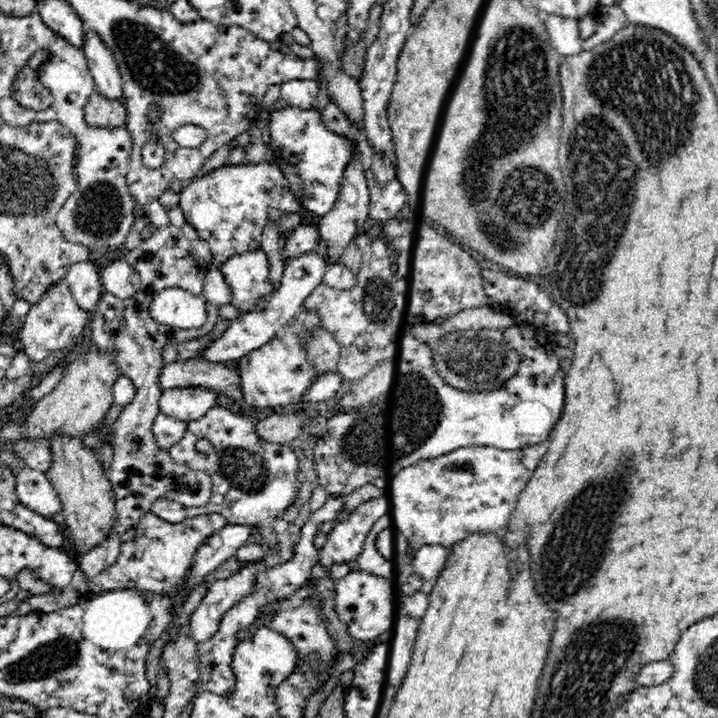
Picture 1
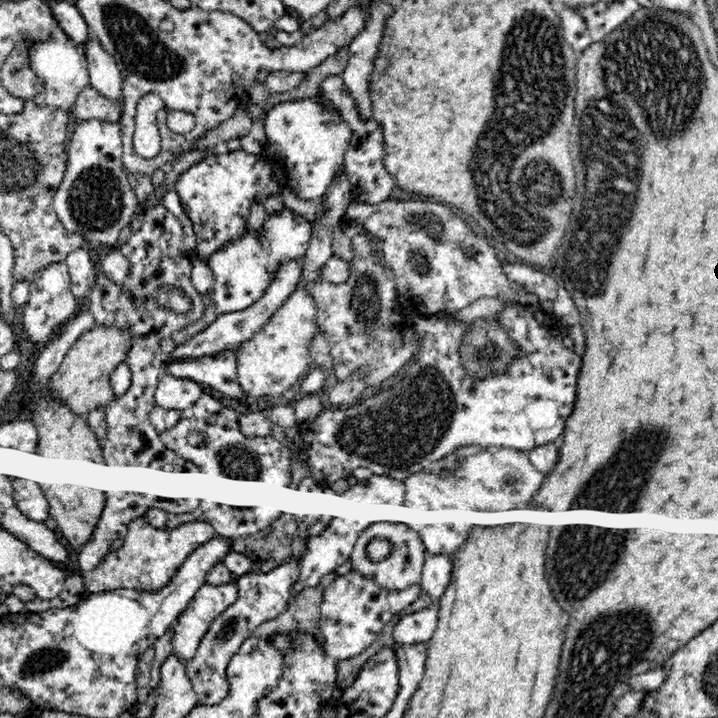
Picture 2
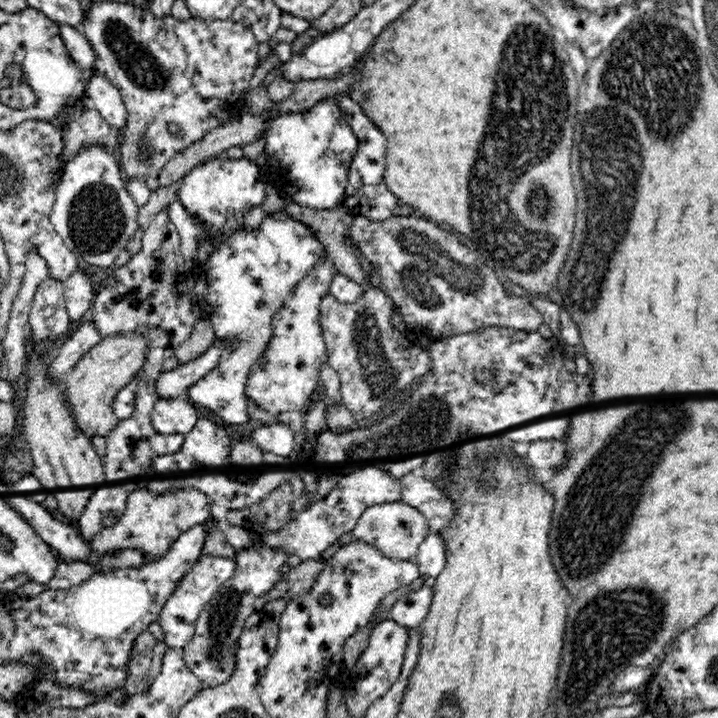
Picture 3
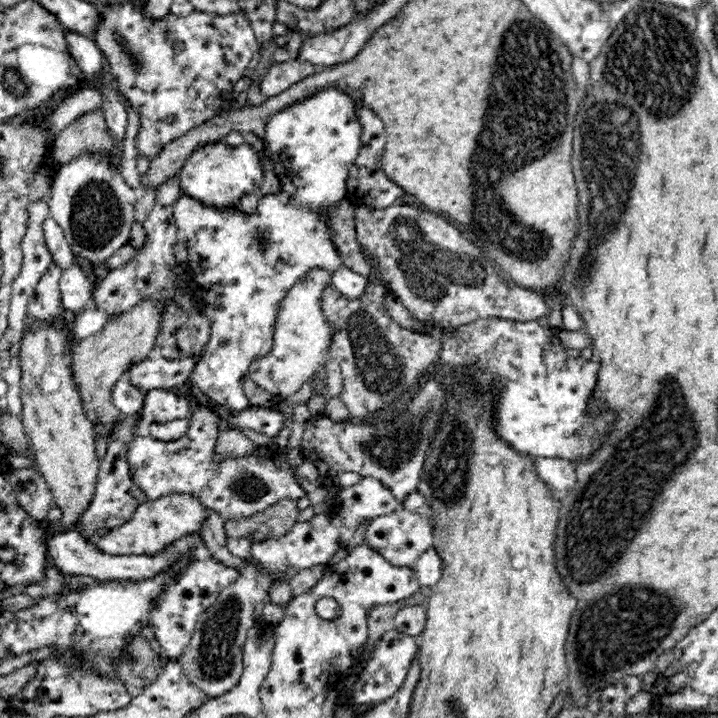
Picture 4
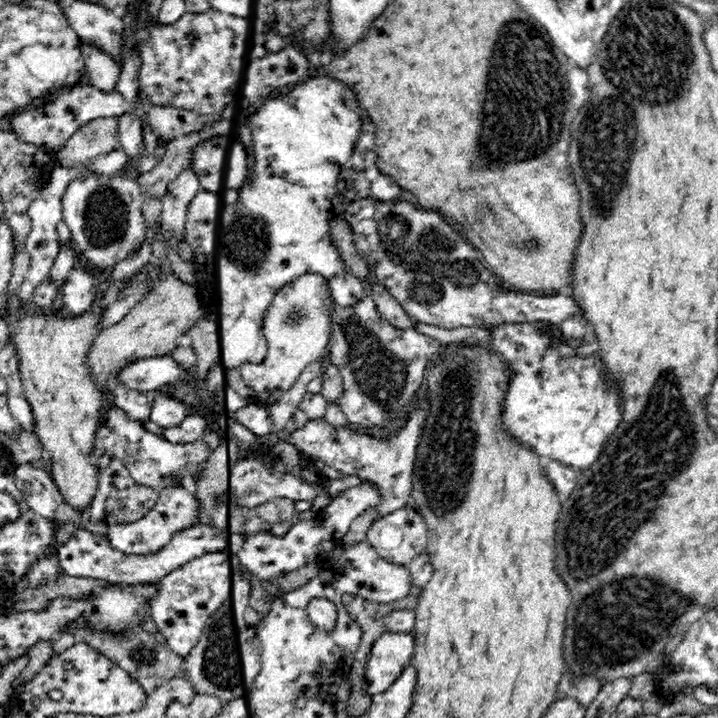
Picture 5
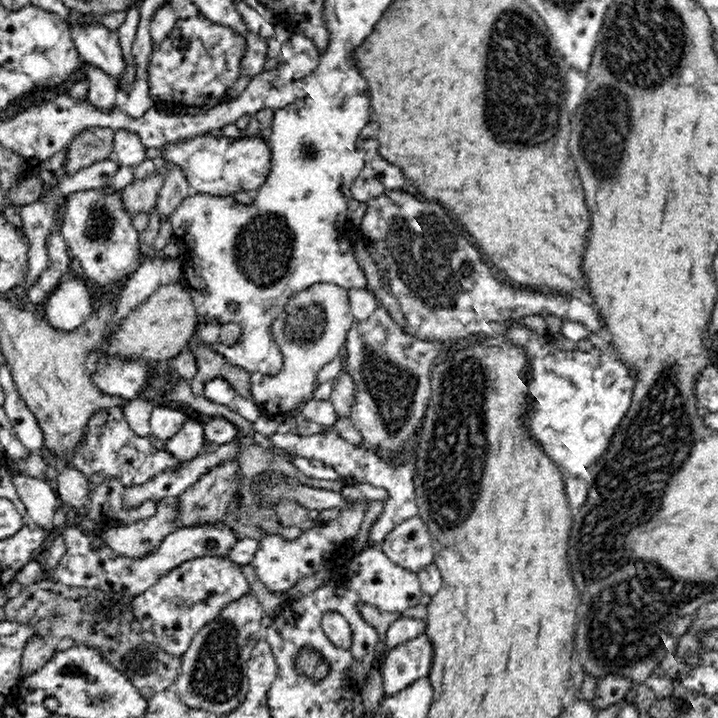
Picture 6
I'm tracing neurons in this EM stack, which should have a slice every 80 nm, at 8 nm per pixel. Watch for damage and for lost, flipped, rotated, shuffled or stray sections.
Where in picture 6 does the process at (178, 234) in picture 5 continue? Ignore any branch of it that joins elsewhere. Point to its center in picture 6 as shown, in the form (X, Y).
(176, 190)

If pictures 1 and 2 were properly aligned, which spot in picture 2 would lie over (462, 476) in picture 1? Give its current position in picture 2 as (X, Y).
(475, 475)

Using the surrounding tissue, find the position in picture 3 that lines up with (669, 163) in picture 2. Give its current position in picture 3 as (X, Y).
(669, 177)

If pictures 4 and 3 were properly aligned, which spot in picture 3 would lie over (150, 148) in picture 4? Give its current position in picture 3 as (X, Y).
(151, 154)

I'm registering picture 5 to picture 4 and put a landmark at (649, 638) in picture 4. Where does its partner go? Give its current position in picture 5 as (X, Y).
(646, 638)

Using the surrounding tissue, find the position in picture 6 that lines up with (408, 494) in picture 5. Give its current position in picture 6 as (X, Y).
(416, 501)

